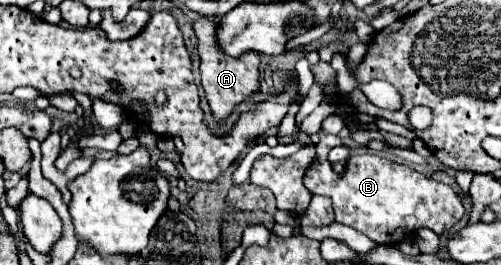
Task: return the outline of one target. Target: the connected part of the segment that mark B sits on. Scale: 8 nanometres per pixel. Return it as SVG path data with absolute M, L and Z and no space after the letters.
M316 146L318 159L308 168L304 186L312 194L330 196L336 222L352 226L370 240L386 246L398 246L406 236L414 236L420 228L444 234L464 216L464 206L450 186L426 178L424 174L410 170L404 164L396 164L390 158L376 154L352 156L348 160L346 174L336 174L328 159L333 147L336 146Z

